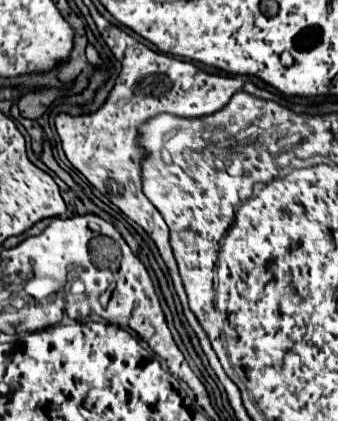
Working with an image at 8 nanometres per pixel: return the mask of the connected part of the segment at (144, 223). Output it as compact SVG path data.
M92 16L92 18L102 34L102 40L108 44L110 52L122 64L122 74L118 76L106 102L96 112L80 114L80 116L70 116L68 112L60 112L56 116L56 130L60 136L62 148L66 152L66 158L72 162L72 166L80 170L84 178L94 188L98 188L114 206L118 206L128 218L140 224L154 240L168 268L184 316L190 318L194 314L189 308L187 294L170 245L169 228L164 224L164 218L160 216L160 212L152 208L152 204L146 200L142 192L142 160L146 156L146 150L138 144L138 128L146 120L162 112L170 112L182 118L210 116L222 110L230 102L232 94L248 92L252 90L252 86L248 88L242 76L216 76L196 68L192 62L182 62L174 56L162 56L162 52L150 50L148 46L134 40L132 36L128 36L124 30L110 24L102 16Z

